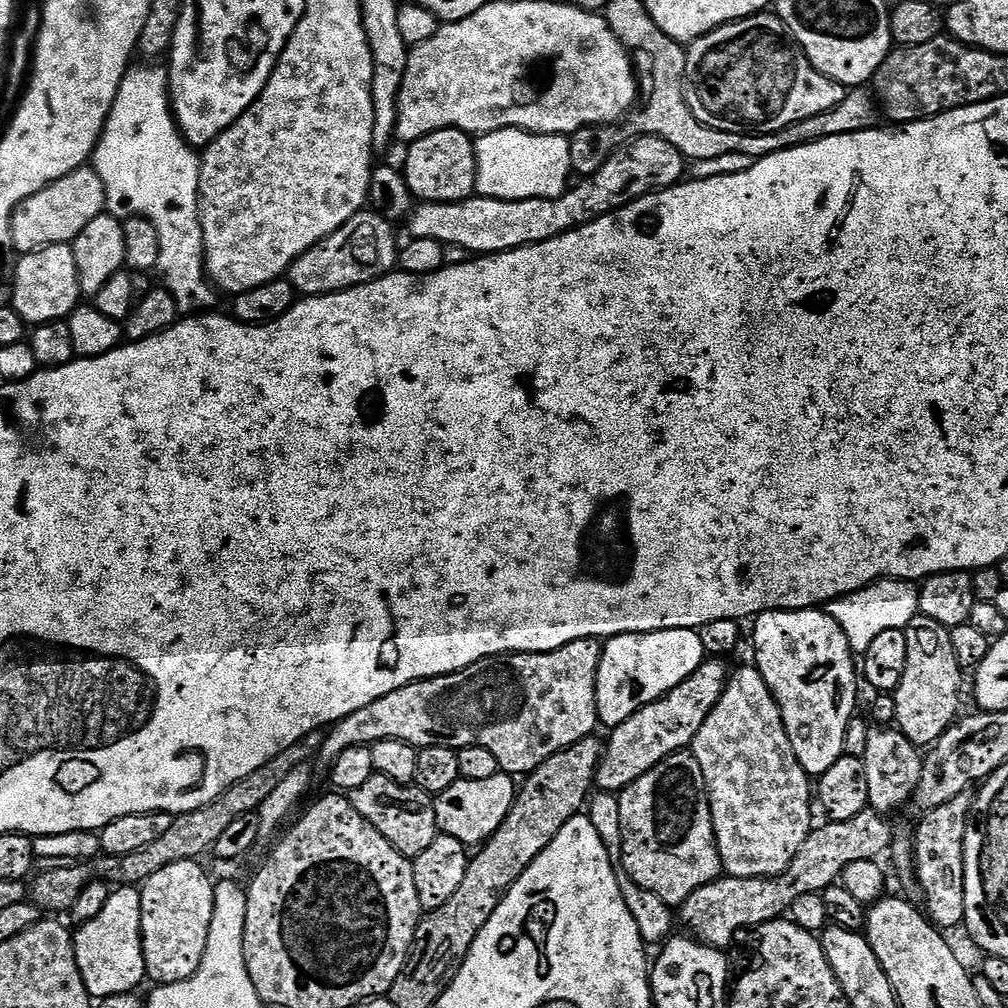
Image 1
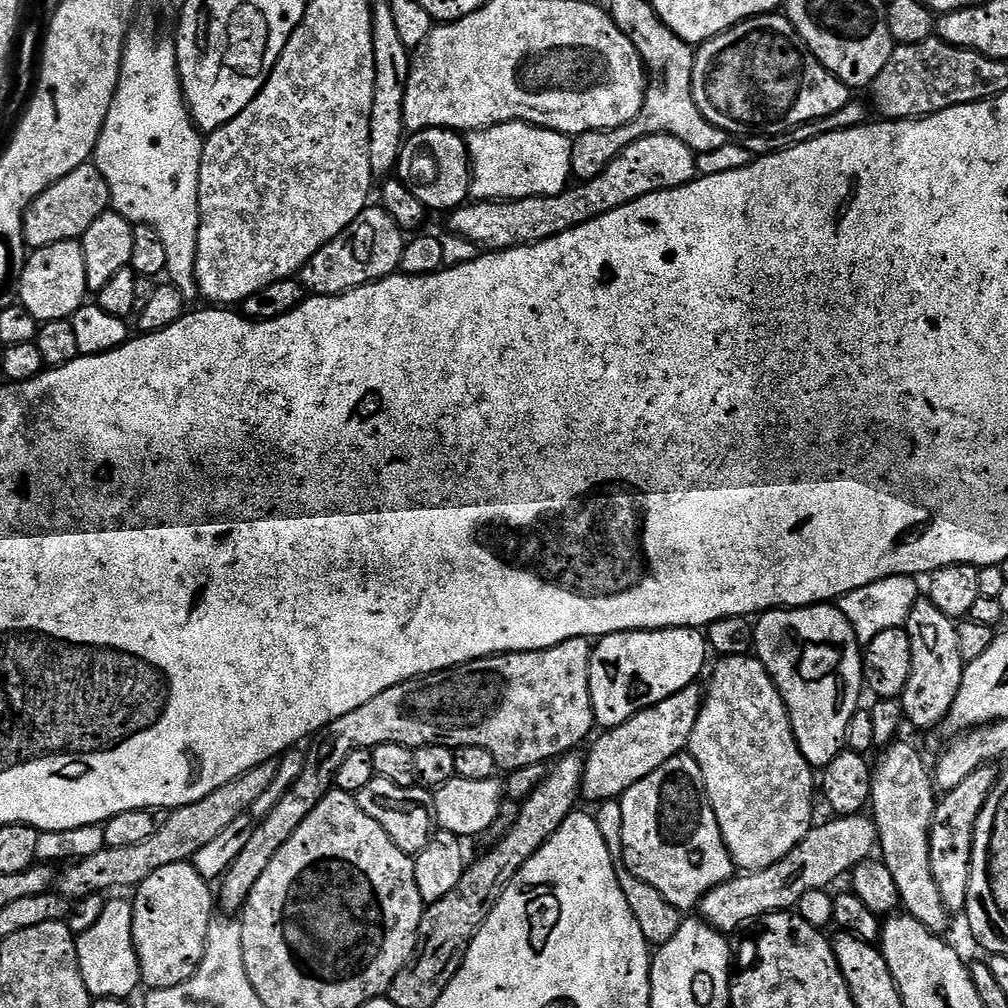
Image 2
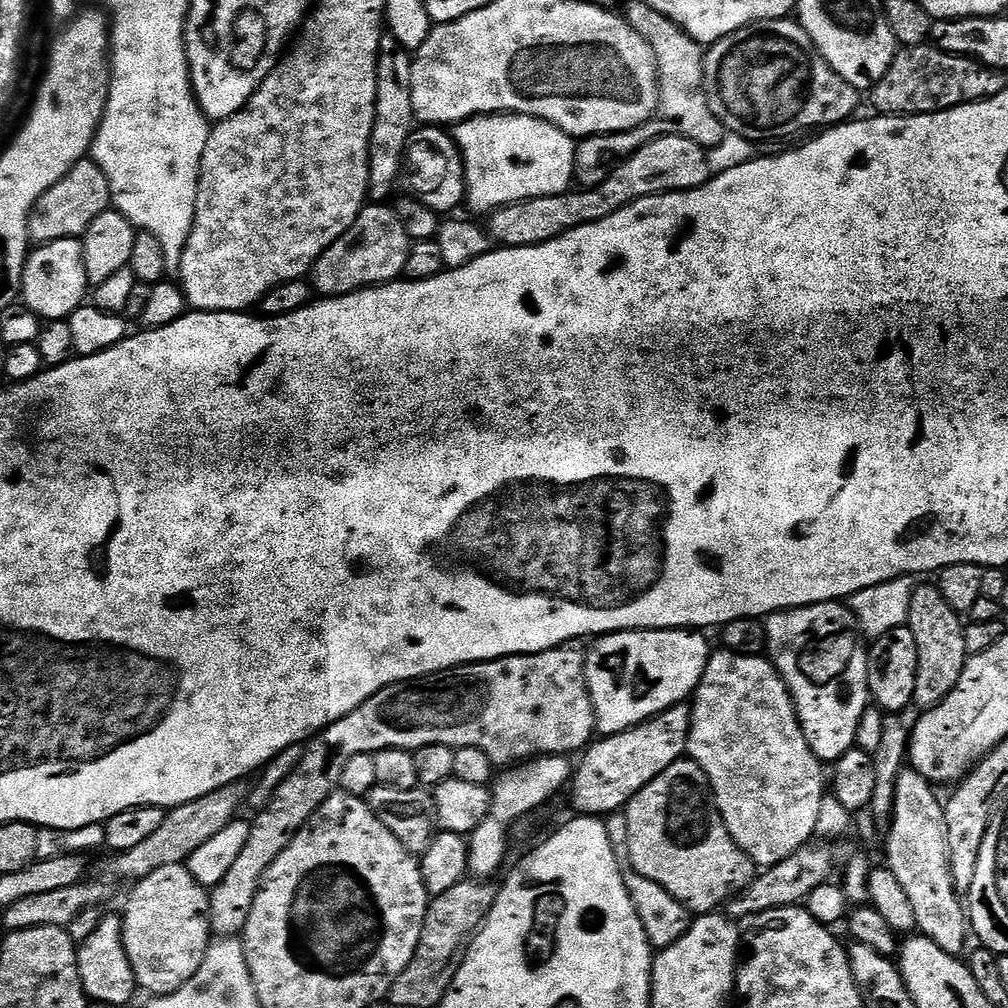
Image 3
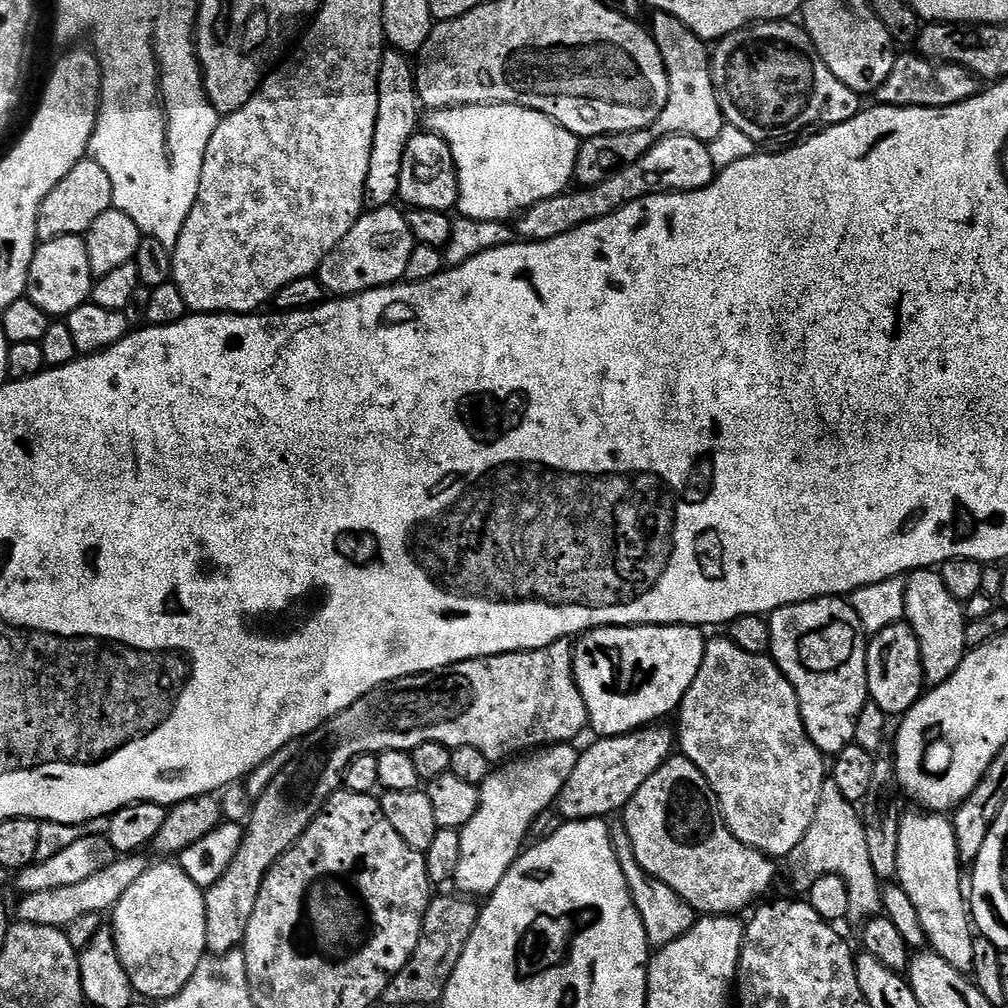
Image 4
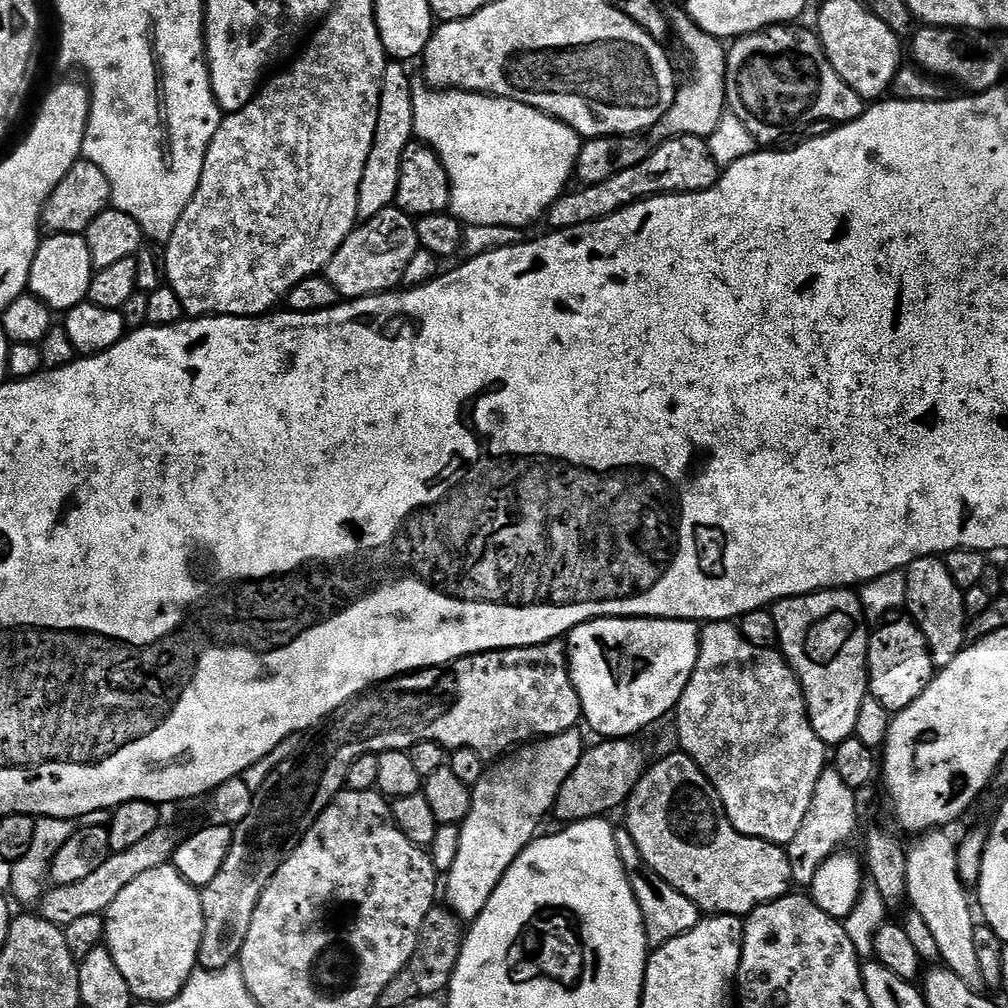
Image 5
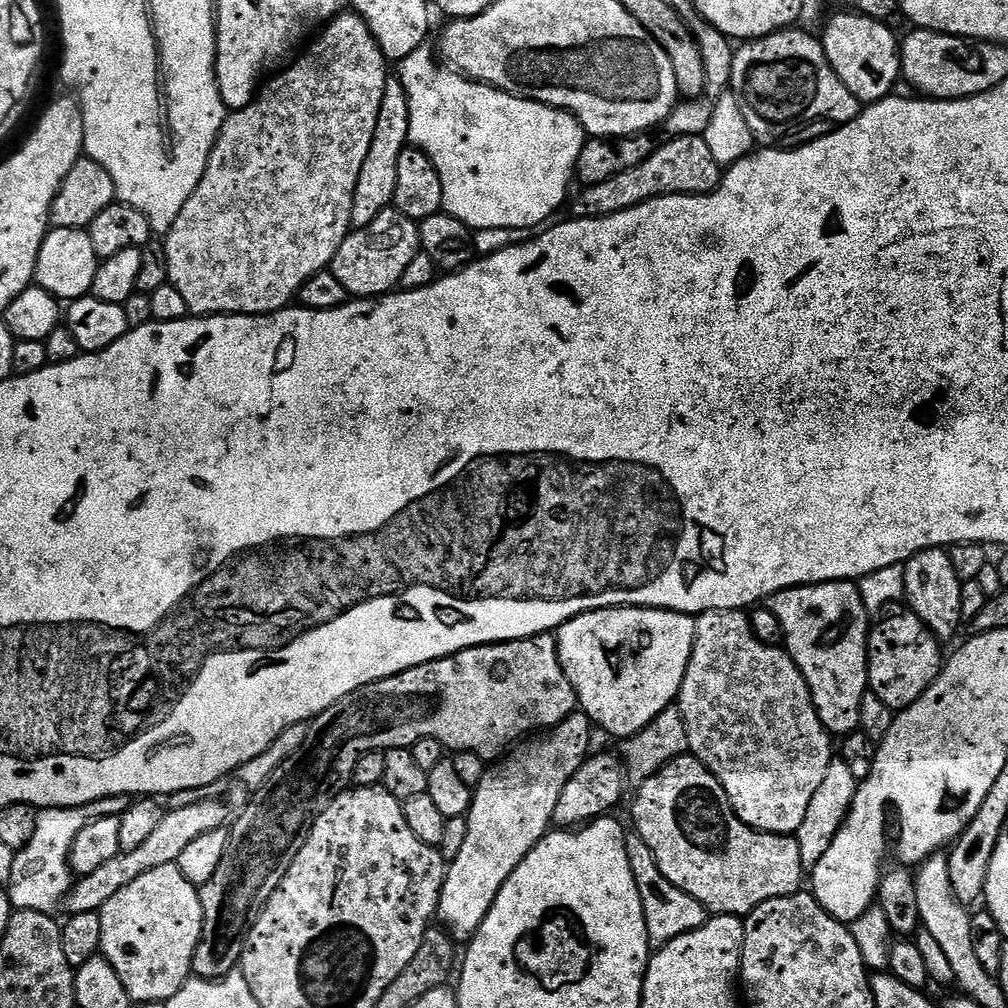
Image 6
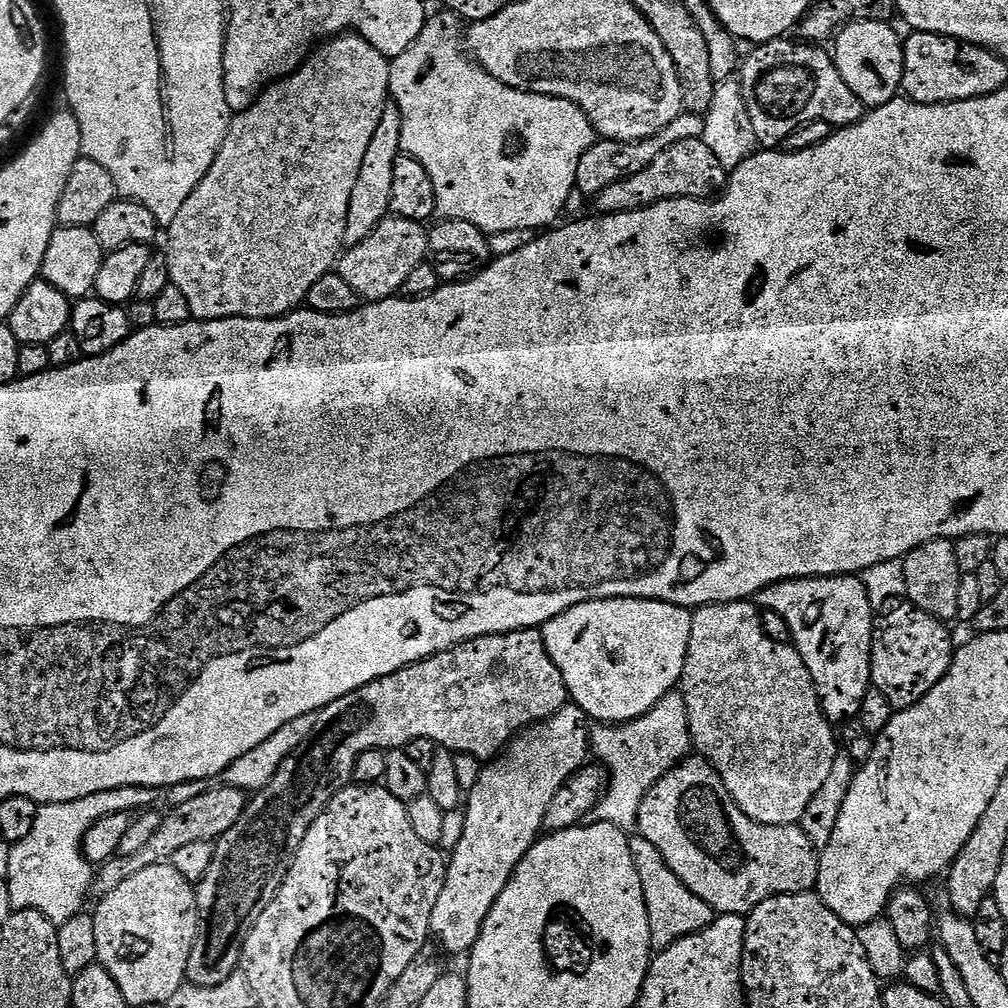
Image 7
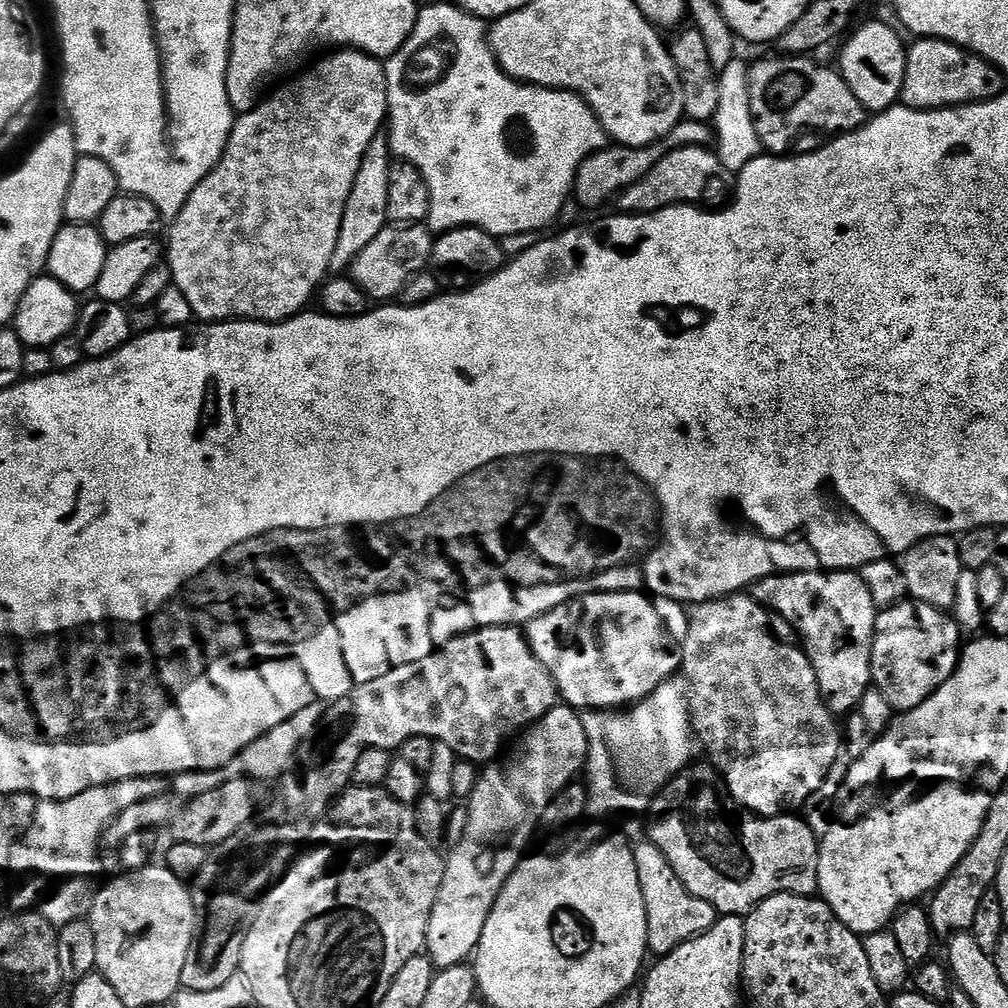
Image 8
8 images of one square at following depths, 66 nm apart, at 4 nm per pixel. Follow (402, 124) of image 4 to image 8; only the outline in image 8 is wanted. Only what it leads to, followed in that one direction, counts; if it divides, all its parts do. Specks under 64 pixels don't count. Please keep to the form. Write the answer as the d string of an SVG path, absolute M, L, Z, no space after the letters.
M381 134L366 146L366 154L362 158L362 166L358 170L358 178L354 178L354 190L350 190L350 198L346 198L346 214L342 214L342 230L338 230L338 246L334 246L334 258L331 271L336 274L351 269L354 258L378 238L378 234L389 223L388 203L390 202L390 174L394 157L389 137Z

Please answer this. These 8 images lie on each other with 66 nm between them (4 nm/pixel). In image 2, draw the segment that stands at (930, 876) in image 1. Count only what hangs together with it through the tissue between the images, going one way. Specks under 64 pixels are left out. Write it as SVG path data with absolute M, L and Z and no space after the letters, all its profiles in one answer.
M984 764L978 770L974 770L970 778L958 782L954 790L943 793L939 797L936 813L932 819L932 829L928 835L930 866L934 874L934 882L938 882L938 894L942 894L942 902L952 914L963 913L968 907L974 830L978 822L978 814L982 814L982 806L986 806L998 779L997 769L994 769L992 764Z

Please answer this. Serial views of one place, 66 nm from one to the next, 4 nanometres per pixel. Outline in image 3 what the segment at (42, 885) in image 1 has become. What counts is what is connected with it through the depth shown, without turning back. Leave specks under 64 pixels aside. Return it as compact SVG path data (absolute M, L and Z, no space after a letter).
M244 782L227 784L225 788L202 794L202 798L194 798L194 802L179 804L177 808L165 811L162 826L158 826L155 834L150 834L150 838L145 838L140 845L134 846L134 850L109 855L109 860L104 860L97 866L95 875L109 881L139 882L154 874L154 870L162 870L162 866L187 865L194 850L200 849L207 840L214 838L214 834L226 830L226 826L230 826L230 822L241 815L240 807L245 807L249 791L249 785Z

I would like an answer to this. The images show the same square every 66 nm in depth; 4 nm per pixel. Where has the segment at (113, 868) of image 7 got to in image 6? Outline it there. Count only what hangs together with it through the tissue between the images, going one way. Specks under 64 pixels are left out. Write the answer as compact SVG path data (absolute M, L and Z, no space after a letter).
M196 800L193 804L184 804L181 808L165 811L162 823L145 838L136 849L129 852L119 852L110 862L105 862L94 874L86 874L79 877L73 883L67 896L63 898L63 907L68 916L74 914L86 914L87 912L99 912L118 890L126 890L134 878L142 878L150 870L158 870L158 866L170 866L175 864L177 858L202 834L210 834L210 830L218 830L229 823L228 808L220 800Z

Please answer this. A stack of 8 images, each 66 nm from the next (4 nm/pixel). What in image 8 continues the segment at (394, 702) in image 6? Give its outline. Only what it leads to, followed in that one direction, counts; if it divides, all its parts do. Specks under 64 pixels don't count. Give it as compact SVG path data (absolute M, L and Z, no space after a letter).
M495 624L492 628L476 628L473 632L455 636L426 658L392 668L382 674L382 678L358 684L341 700L331 701L308 743L296 751L296 762L292 769L275 781L276 793L272 801L265 808L263 805L252 820L246 822L246 826L226 838L226 842L208 859L191 885L194 910L199 920L186 966L182 966L181 989L186 992L218 990L218 986L226 986L226 982L230 982L230 978L240 971L242 942L246 942L246 934L250 934L250 926L254 926L254 918L258 918L260 904L268 889L288 873L301 851L300 844L309 843L317 824L328 815L337 797L353 783L354 766L362 750L398 750L406 738L428 736L450 746L459 759L484 766L501 755L502 749L509 743L508 736L515 737L521 730L535 724L557 703L558 689L554 678L528 645L527 635L519 627L502 624Z

